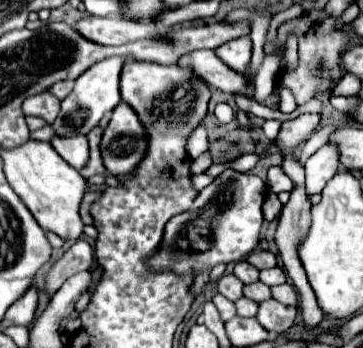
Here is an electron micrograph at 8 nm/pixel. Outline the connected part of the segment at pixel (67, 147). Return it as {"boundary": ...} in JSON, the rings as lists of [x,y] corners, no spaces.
{"boundary":[[[72,136],[72,138],[52,138],[54,150],[76,170],[82,170],[88,164],[88,138]]]}

